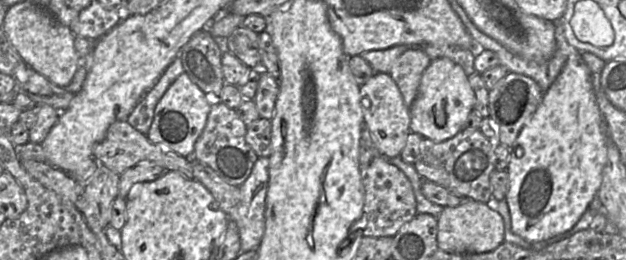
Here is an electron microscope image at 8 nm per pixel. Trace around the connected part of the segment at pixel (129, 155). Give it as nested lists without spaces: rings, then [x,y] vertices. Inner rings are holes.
[[[116,121],[109,126],[104,139],[94,146],[93,156],[98,164],[106,166],[118,175],[140,162],[149,161],[160,165],[166,171],[176,171],[188,179],[194,179],[191,157],[181,156],[162,144],[151,142],[145,134],[133,128],[127,121]]]

